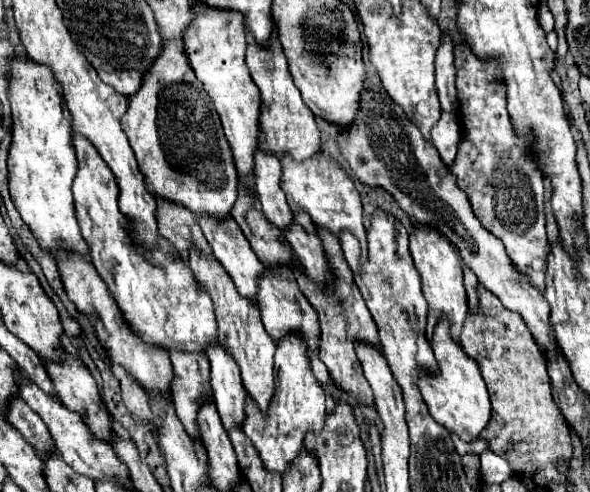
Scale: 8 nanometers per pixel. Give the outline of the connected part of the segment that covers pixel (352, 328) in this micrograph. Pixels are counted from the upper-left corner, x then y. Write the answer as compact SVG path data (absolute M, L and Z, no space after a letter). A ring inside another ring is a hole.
M318 227L318 235L322 235L322 243L326 243L326 255L330 255L330 267L334 267L334 271L338 271L338 293L340 293L340 303L338 303L338 299L334 299L334 295L326 295L326 291L322 291L322 287L318 287L318 285L310 283L310 279L296 279L300 285L300 291L306 295L306 299L312 303L314 311L318 313L321 332L318 357L328 367L328 373L330 373L332 381L336 383L336 387L340 387L344 393L354 397L360 405L374 407L372 397L368 397L364 393L364 389L370 389L370 385L368 385L366 377L362 375L362 367L356 357L356 341L366 341L372 347L380 349L376 323L374 323L370 311L366 309L366 303L364 303L358 287L354 287L350 269L346 267L346 261L342 259L340 241L334 239L334 235L326 235L326 231L322 231L320 227Z

